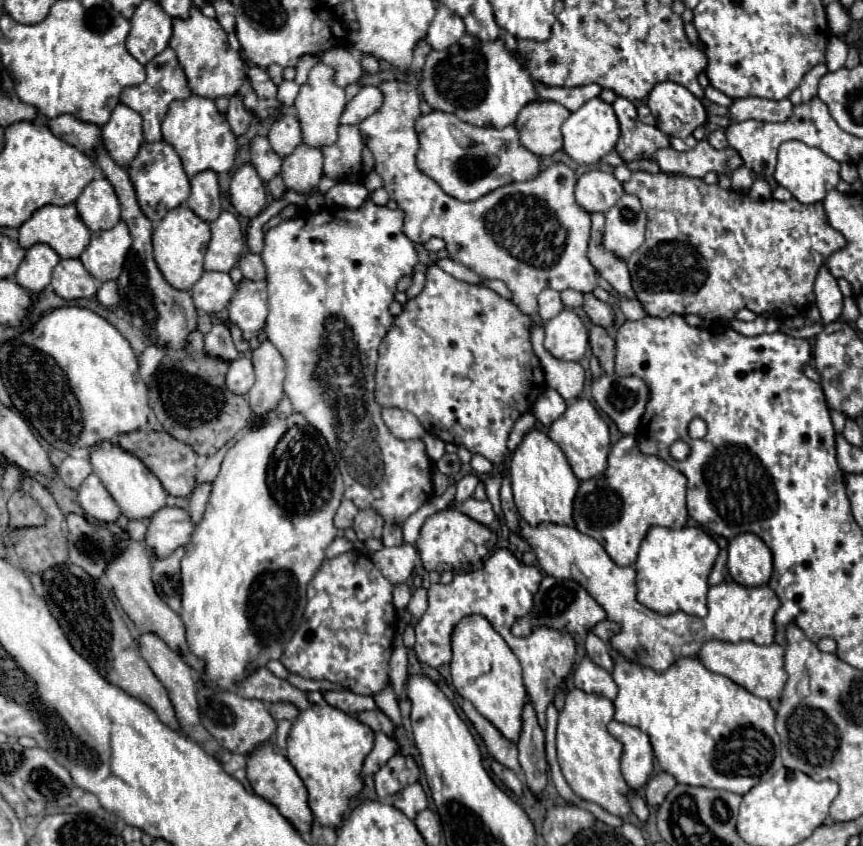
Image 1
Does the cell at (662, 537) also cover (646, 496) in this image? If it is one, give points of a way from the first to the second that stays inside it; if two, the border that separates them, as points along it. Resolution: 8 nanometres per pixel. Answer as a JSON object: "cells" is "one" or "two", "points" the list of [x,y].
{"cells":"two","points":[[633,565],[637,560],[641,543],[651,527],[663,526],[679,530],[686,526]]}

